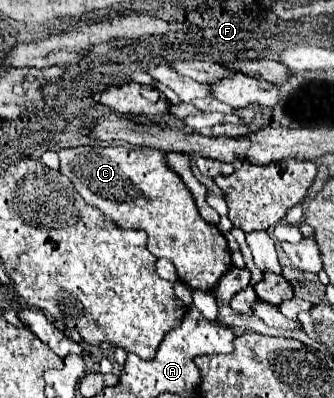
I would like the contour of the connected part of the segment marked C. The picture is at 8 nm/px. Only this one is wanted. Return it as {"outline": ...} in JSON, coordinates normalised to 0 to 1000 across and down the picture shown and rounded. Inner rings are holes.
{"outline":[[[350,359],[332,369],[266,369],[266,364],[201,369],[201,374],[177,374],[171,389],[183,399],[183,435],[213,450],[213,460],[225,465],[237,490],[254,500],[254,510],[296,515],[296,525],[326,550],[338,550],[356,570],[434,580],[446,595],[446,606],[440,606],[446,631],[464,646],[506,651],[530,671],[530,691],[536,691],[542,711],[554,711],[578,726],[638,731],[650,706],[662,701],[662,691],[692,676],[692,631],[680,621],[668,585],[644,565],[626,565],[602,550],[566,475],[554,470],[542,445],[500,420],[494,389],[482,379],[446,374],[446,369],[398,369],[398,364]]]}

